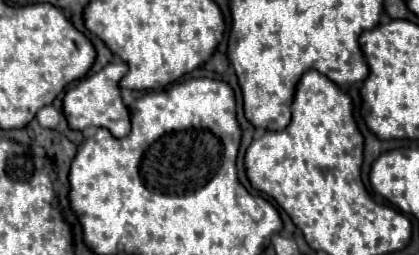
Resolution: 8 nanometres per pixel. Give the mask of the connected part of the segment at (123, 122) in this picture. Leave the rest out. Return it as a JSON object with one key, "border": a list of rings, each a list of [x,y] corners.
{"border":[[[112,60],[108,66],[104,66],[100,72],[80,80],[78,86],[70,88],[62,100],[62,112],[68,120],[68,126],[70,130],[86,130],[88,126],[100,126],[100,128],[106,128],[110,130],[112,136],[116,138],[124,138],[128,134],[128,128],[130,128],[130,112],[128,108],[124,106],[122,102],[122,96],[120,96],[120,88],[118,88],[118,82],[120,78],[126,74],[126,64],[120,62],[120,60]]]}

